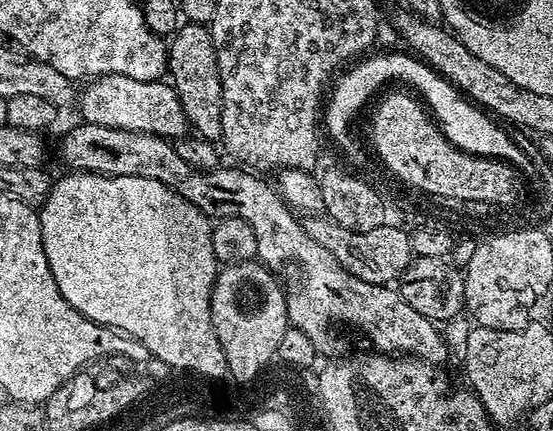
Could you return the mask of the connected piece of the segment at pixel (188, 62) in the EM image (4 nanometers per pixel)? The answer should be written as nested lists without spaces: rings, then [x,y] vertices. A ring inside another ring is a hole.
[[[186,23],[173,34],[168,45],[168,77],[174,90],[178,92],[189,128],[205,141],[221,142],[222,84],[216,47],[212,43],[207,26]]]

